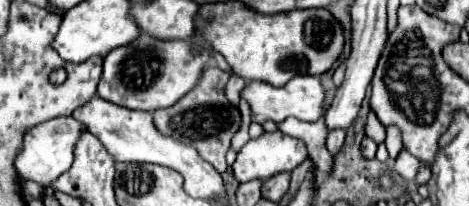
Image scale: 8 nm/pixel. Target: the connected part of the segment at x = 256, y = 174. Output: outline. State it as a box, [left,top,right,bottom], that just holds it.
[232,133,308,183]

